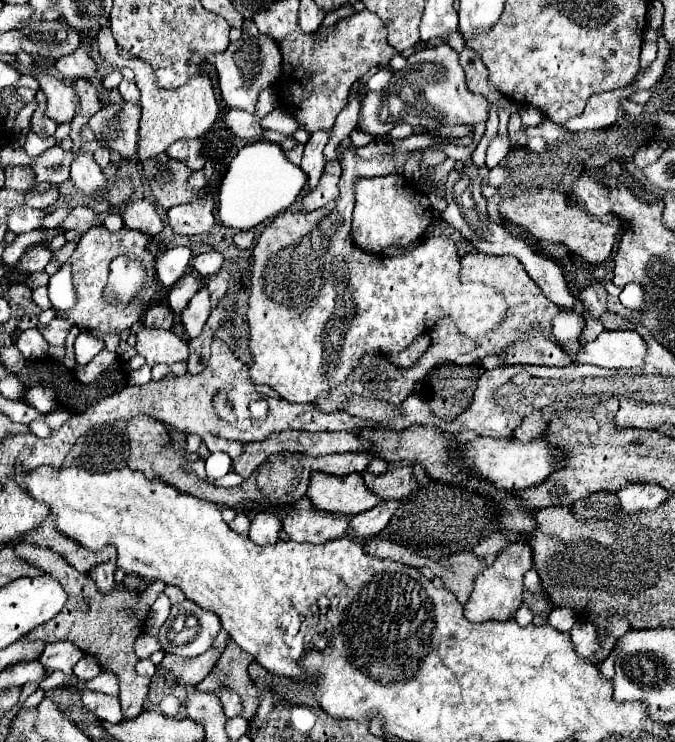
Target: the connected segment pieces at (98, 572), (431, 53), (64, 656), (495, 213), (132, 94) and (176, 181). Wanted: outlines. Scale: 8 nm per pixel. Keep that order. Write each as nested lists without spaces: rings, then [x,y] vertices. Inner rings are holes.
[[[105,562],[105,564],[95,566],[95,568],[89,572],[89,578],[95,582],[95,586],[97,586],[97,590],[99,590],[101,594],[107,594],[107,592],[115,586],[115,582],[113,582],[115,568],[117,568],[115,562]]]
[[[441,44],[437,48],[427,48],[427,50],[417,50],[407,58],[407,66],[399,72],[395,72],[389,90],[383,92],[367,92],[365,100],[361,102],[359,114],[359,128],[371,136],[385,136],[393,126],[397,124],[411,124],[411,126],[425,126],[427,132],[433,132],[441,126],[455,126],[455,124],[479,124],[489,118],[489,104],[481,94],[473,94],[467,84],[465,84],[465,74],[463,68],[457,60],[457,52],[453,52],[447,44]]]
[[[55,642],[47,644],[41,658],[47,670],[61,670],[63,674],[71,676],[73,666],[81,660],[81,650],[71,642]]]
[[[499,194],[494,195],[492,198],[487,200],[487,210],[490,218],[495,220],[498,224],[501,224],[501,220],[504,220],[499,212],[500,203],[504,200],[503,196]]]
[[[123,80],[121,86],[119,86],[119,92],[121,92],[121,96],[123,96],[125,102],[131,102],[131,104],[137,104],[137,106],[139,106],[139,96],[141,96],[141,92],[139,92],[139,88],[137,88],[135,82]]]
[[[161,154],[157,158],[145,160],[143,172],[151,188],[151,194],[163,208],[171,208],[175,204],[189,204],[203,196],[201,190],[189,188],[191,170],[185,162]]]

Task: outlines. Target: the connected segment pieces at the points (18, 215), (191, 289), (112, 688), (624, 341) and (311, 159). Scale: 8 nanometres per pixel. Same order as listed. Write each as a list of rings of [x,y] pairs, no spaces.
[[[29,206],[13,208],[13,212],[9,212],[7,228],[15,234],[23,234],[27,230],[37,230],[37,228],[41,228],[45,214],[47,214],[47,210],[33,210]]]
[[[185,274],[181,280],[177,280],[169,292],[169,306],[175,314],[181,314],[189,300],[205,286],[205,280],[199,278],[199,276],[191,276],[191,274]]]
[[[101,672],[99,676],[95,676],[93,680],[83,680],[77,684],[65,684],[71,688],[77,688],[79,692],[83,690],[93,690],[93,692],[103,692],[103,694],[111,694],[111,696],[119,696],[119,680],[117,676],[109,674],[109,672]]]
[[[601,332],[597,340],[583,346],[575,362],[595,364],[601,368],[643,368],[647,344],[635,332]]]
[[[317,130],[311,134],[309,142],[305,144],[305,154],[303,154],[303,162],[301,168],[303,172],[309,176],[309,188],[315,188],[319,184],[319,178],[323,174],[325,168],[325,156],[323,156],[323,148],[329,142],[331,130]]]

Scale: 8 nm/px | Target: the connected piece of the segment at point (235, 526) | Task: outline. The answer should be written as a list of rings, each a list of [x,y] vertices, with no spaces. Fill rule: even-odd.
[[[237,512],[235,520],[229,522],[229,528],[239,532],[239,534],[247,534],[247,530],[249,530],[249,518],[247,518],[247,514],[245,512]]]

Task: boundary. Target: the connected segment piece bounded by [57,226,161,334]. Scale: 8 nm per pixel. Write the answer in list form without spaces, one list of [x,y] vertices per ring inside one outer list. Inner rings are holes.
[[[101,226],[101,228],[93,228],[87,234],[83,234],[75,252],[69,256],[69,266],[71,266],[71,272],[73,272],[73,286],[75,286],[75,292],[77,292],[77,302],[75,302],[73,308],[69,308],[65,312],[57,312],[57,316],[63,316],[65,320],[69,320],[73,326],[77,326],[81,330],[97,330],[97,332],[103,332],[103,334],[131,330],[131,326],[141,320],[147,302],[153,300],[153,296],[161,290],[161,284],[155,278],[155,256],[149,252],[147,246],[149,246],[149,236],[141,234],[137,230],[129,230],[129,228],[109,232],[105,226]],[[119,254],[127,254],[127,256],[137,258],[139,262],[145,264],[147,274],[149,274],[147,290],[143,290],[139,296],[135,296],[125,308],[111,306],[103,298],[103,288],[107,284],[109,264]]]

